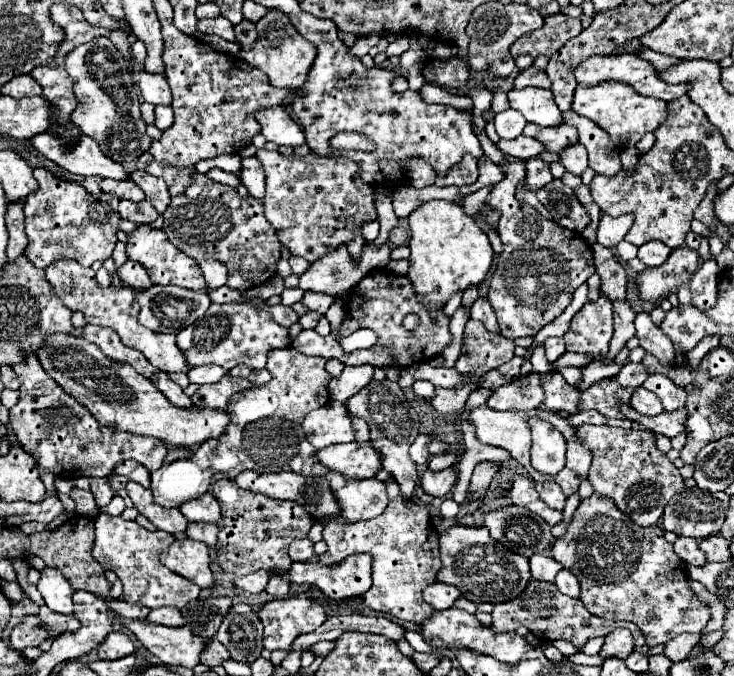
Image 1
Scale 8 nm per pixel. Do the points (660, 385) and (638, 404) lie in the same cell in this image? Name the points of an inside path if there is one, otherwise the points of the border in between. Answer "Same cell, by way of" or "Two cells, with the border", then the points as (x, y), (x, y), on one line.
Two cells, with the border (643, 386), (646, 390), (658, 396), (666, 412)

